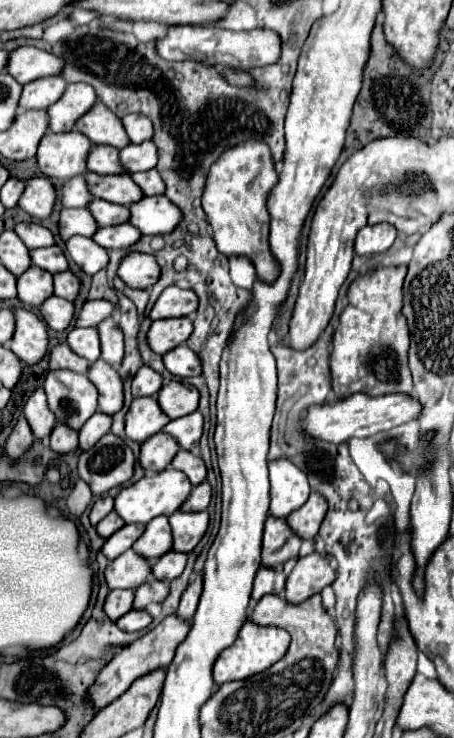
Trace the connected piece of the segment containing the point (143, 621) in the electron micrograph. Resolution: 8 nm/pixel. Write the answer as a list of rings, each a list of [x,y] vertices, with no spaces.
[[[130,610],[120,620],[116,620],[116,624],[118,624],[120,630],[138,632],[138,630],[144,630],[152,624],[152,616],[146,610]]]

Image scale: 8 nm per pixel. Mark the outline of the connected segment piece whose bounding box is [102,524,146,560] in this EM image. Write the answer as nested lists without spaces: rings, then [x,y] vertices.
[[[126,524],[124,528],[120,528],[118,532],[114,532],[106,544],[102,546],[102,552],[108,560],[114,560],[118,554],[126,552],[128,548],[132,548],[132,544],[142,536],[144,532],[144,524]]]

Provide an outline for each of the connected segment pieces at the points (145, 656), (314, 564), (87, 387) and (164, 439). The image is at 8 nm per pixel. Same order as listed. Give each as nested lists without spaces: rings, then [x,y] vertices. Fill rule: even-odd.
[[[170,614],[158,626],[154,626],[152,630],[148,630],[142,638],[138,638],[136,642],[132,642],[124,650],[120,650],[112,658],[112,662],[98,674],[98,680],[92,686],[94,690],[90,692],[90,700],[94,700],[92,706],[98,708],[98,710],[104,708],[104,706],[108,706],[118,696],[122,696],[136,678],[148,674],[148,672],[152,672],[156,668],[168,668],[170,662],[172,662],[172,658],[174,658],[174,654],[176,654],[178,644],[186,638],[186,634],[190,632],[190,628],[192,628],[190,620],[178,620],[176,614]]]
[[[314,552],[302,556],[286,580],[286,600],[300,604],[306,598],[318,594],[324,586],[330,586],[334,578],[336,572],[324,554]]]
[[[50,370],[44,390],[56,420],[72,430],[82,428],[82,424],[86,424],[86,420],[98,412],[98,392],[86,374]]]
[[[158,432],[142,444],[142,452],[138,460],[148,474],[158,474],[172,462],[178,450],[180,450],[180,444],[170,434]]]

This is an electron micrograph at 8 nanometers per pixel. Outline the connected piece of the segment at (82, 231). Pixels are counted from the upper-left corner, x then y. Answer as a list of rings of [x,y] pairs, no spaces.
[[[64,208],[60,214],[60,236],[68,240],[70,236],[94,236],[98,224],[90,216],[88,208]]]

